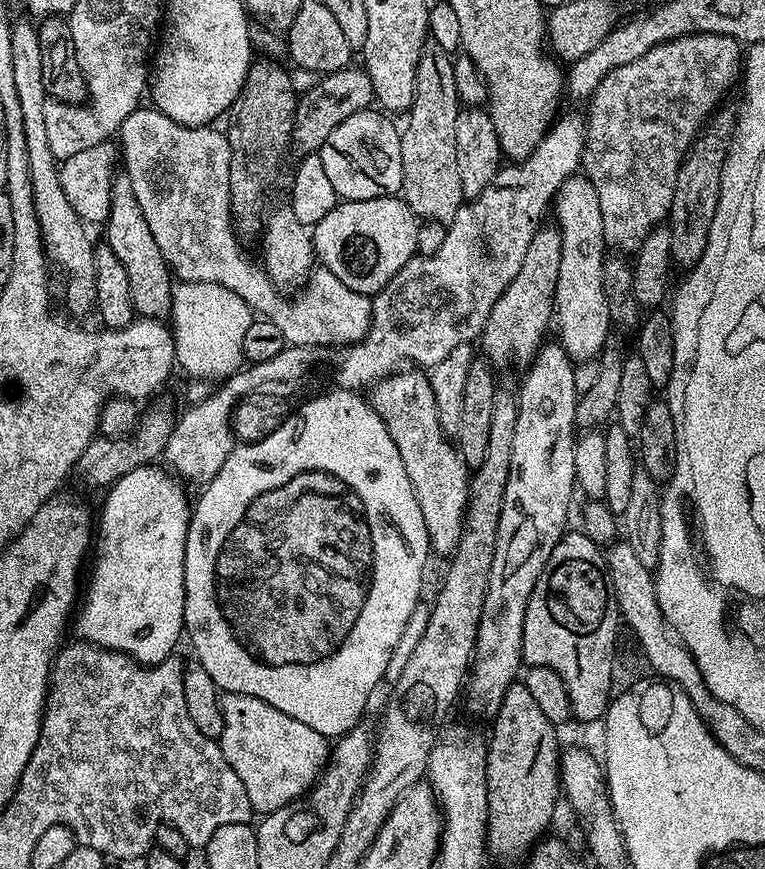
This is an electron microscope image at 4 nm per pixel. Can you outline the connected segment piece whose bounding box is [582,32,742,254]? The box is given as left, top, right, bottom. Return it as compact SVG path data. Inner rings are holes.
M697 32L694 36L674 38L673 40L667 40L664 44L654 46L642 58L634 58L634 62L626 62L624 66L618 66L616 70L610 70L610 74L606 74L606 78L602 78L598 82L598 86L594 89L586 104L588 112L586 111L582 172L594 186L594 194L598 194L598 206L602 206L604 243L609 249L620 254L635 253L636 249L642 246L645 238L667 221L670 202L674 202L674 182L678 182L678 170L682 166L684 155L692 149L696 137L700 135L704 125L712 119L712 113L725 103L724 95L731 90L736 75L739 74L740 76L741 72L742 45L739 40L735 40L733 36L711 36L709 32Z

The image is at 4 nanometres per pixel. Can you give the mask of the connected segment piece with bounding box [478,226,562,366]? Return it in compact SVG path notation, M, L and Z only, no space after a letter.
M542 226L534 234L534 238L530 238L530 247L526 250L526 258L522 258L522 266L518 270L518 274L514 274L514 282L510 282L510 286L506 286L506 290L502 294L502 298L498 298L498 302L494 304L494 310L490 310L490 318L486 318L486 326L484 331L478 337L478 344L484 347L483 355L487 357L493 365L499 364L521 364L527 366L531 364L533 358L536 357L537 352L540 351L542 345L545 343L548 328L550 332L550 325L554 320L554 305L556 302L556 287L558 286L558 266L562 264L562 238L560 237L560 229L555 226Z

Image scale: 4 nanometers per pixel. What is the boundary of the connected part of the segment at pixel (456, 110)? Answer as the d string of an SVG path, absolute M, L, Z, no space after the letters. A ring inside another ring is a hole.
M425 40L422 54L418 58L418 70L414 74L414 102L406 113L408 121L402 124L400 145L402 146L402 199L421 221L433 220L445 226L452 223L454 214L466 203L462 194L462 181L458 175L458 158L454 151L454 125L462 107L458 92L454 90L453 57L438 42Z

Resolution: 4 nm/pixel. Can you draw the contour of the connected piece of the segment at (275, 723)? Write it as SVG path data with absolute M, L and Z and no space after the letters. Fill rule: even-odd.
M224 694L221 695L220 705L224 715L224 729L218 743L226 762L234 766L234 774L242 778L242 786L246 786L253 813L267 814L278 810L300 799L304 793L312 789L316 779L328 765L329 737L318 734L318 730L310 730L306 722L298 722L298 718L290 718L290 714L282 714L282 710L274 710L274 706L262 702L262 698Z

